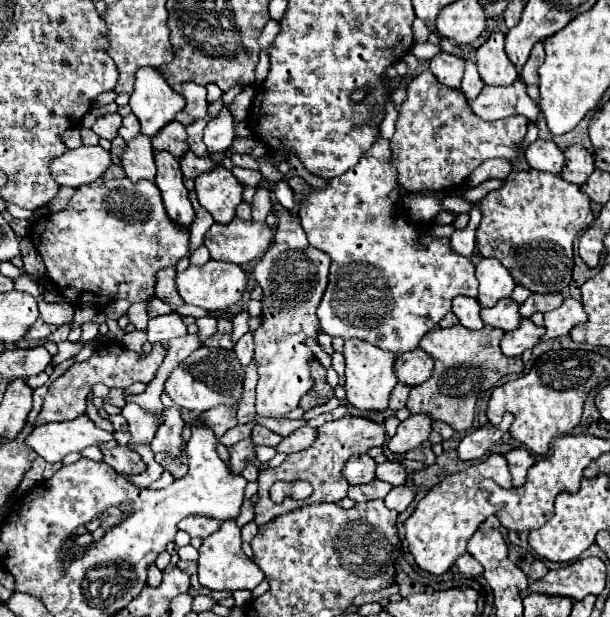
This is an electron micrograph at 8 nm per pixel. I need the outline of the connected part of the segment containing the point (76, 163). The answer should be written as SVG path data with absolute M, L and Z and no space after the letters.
M81 145L51 159L51 177L59 185L79 187L99 179L109 165L111 165L109 151L105 151L99 145L93 147Z

